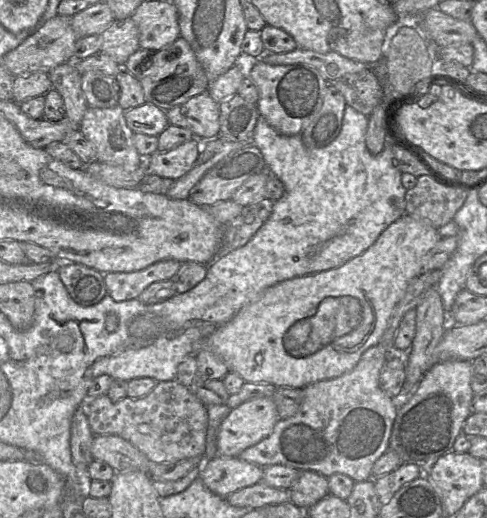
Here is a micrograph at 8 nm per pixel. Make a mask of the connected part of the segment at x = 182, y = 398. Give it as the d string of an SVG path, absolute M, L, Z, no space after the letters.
M175 379L157 382L150 393L136 399L126 396L114 402L108 395L88 398L84 404L84 413L94 435L117 435L133 444L152 463L173 463L204 457L207 407L191 388Z

